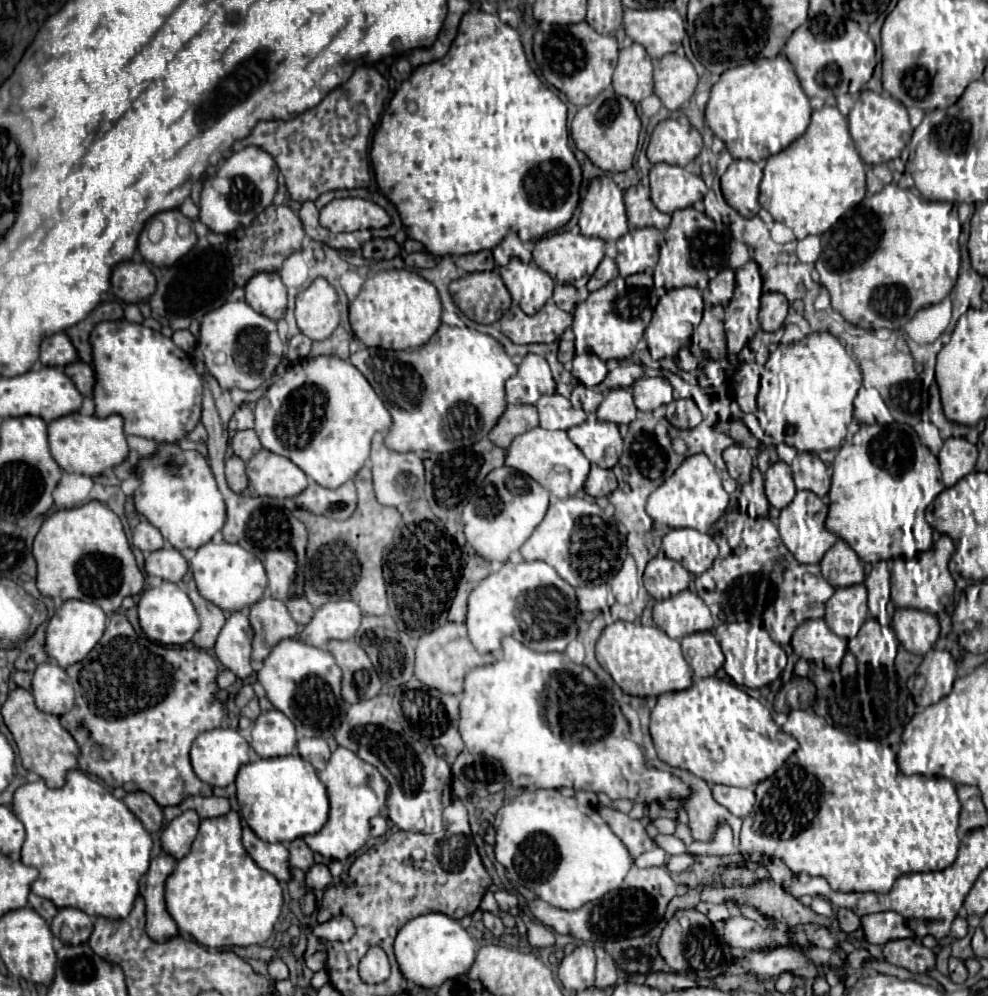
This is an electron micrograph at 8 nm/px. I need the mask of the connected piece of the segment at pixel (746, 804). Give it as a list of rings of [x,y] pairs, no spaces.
[[[713,784],[712,796],[720,806],[730,810],[734,816],[744,818],[750,814],[750,810],[754,810],[755,789],[756,786],[754,788],[740,788],[740,786]]]

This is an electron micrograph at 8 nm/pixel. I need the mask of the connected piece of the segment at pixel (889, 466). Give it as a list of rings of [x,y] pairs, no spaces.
[[[864,424],[852,436],[852,440],[844,442],[844,446],[840,448],[840,452],[834,460],[832,470],[834,470],[832,488],[828,494],[830,512],[826,518],[828,530],[832,530],[842,540],[846,540],[850,544],[850,548],[862,558],[862,562],[876,564],[878,560],[902,557],[904,568],[908,570],[908,574],[912,576],[912,582],[916,586],[916,606],[914,608],[928,610],[934,614],[944,610],[946,606],[942,604],[942,592],[940,592],[942,584],[938,582],[940,570],[936,566],[934,550],[931,548],[933,530],[925,521],[926,506],[946,488],[942,484],[942,472],[938,466],[938,458],[920,442],[918,434],[906,424],[888,424],[888,426]]]

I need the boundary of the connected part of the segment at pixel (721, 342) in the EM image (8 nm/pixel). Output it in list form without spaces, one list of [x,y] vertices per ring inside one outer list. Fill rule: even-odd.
[[[722,306],[706,308],[700,322],[700,348],[712,360],[726,358],[726,334],[724,334],[724,310]]]

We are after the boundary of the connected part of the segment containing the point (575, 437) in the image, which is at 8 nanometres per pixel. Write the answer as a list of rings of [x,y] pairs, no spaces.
[[[594,414],[586,422],[568,430],[568,438],[582,454],[600,468],[614,468],[622,454],[622,438],[614,422],[598,420]]]

